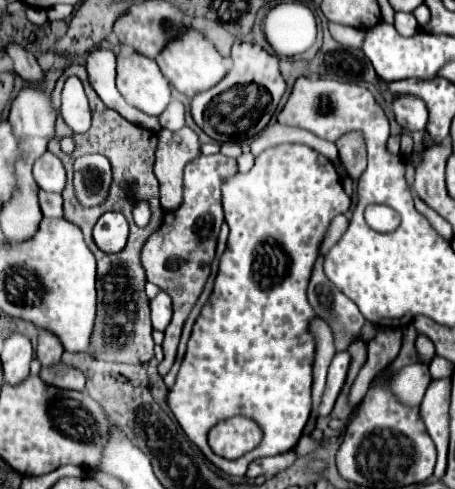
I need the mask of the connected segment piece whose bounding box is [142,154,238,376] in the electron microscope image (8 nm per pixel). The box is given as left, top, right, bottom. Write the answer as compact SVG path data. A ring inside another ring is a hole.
M224 154L214 156L198 156L192 160L184 170L184 202L176 212L166 212L164 224L156 234L148 238L142 250L142 266L146 270L148 282L160 286L174 304L172 322L166 328L164 338L164 360L158 366L160 376L166 376L174 364L178 340L182 334L182 326L194 308L202 288L210 276L210 262L214 260L216 240L220 234L220 226L224 222L222 202L220 202L220 188L226 178L238 172L236 160Z

